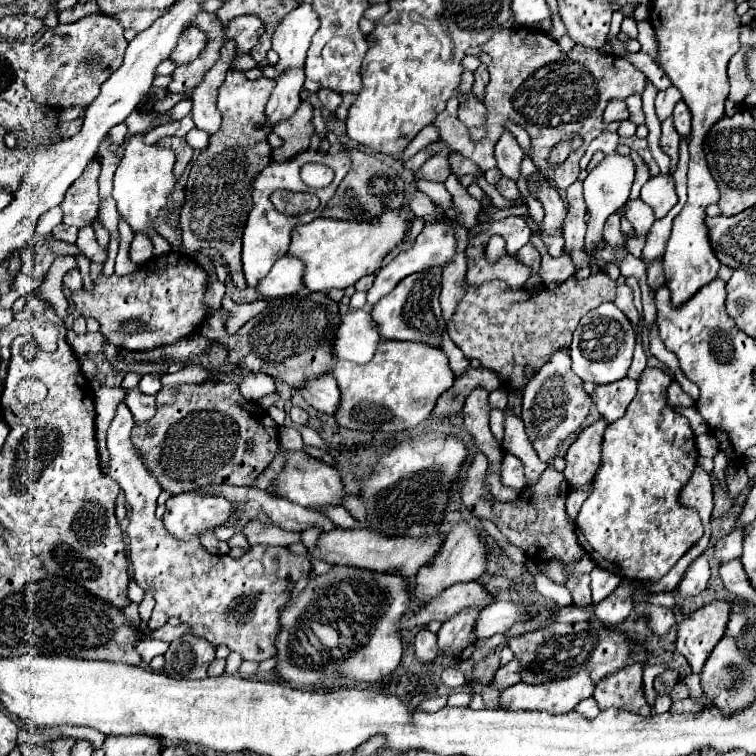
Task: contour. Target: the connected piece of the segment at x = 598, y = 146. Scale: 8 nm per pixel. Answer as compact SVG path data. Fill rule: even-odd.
M606 132L600 134L598 138L594 138L586 150L586 154L580 160L580 169L585 170L596 152L604 152L604 154L614 154L618 148L618 134L616 132Z

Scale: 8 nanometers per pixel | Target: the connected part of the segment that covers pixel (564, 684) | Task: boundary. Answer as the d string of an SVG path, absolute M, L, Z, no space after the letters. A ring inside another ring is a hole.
M582 670L572 678L538 686L518 682L500 694L500 704L508 710L546 710L550 714L564 714L574 710L580 700L590 698L592 692L594 682L588 670Z

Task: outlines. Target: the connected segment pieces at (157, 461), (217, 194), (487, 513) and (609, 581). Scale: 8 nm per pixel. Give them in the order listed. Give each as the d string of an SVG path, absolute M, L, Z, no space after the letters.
M206 380L190 386L162 386L156 394L156 416L148 426L136 426L132 442L144 464L160 486L172 494L192 492L206 484L250 486L252 480L272 462L278 450L278 426L264 408L246 400L236 384Z
M228 70L226 80L218 90L218 110L222 114L222 126L210 136L210 144L194 160L190 176L186 182L186 204L180 212L182 216L182 240L184 252L192 254L200 246L214 248L228 264L230 278L236 288L246 288L242 274L242 232L248 210L252 208L252 182L264 166L272 160L272 148L268 144L268 134L272 132L266 118L264 106L274 90L276 82L268 78L248 80L244 70Z
M476 452L470 462L470 468L462 480L460 494L462 494L462 502L468 510L472 510L480 518L492 520L500 528L500 532L508 538L508 542L522 548L526 552L526 556L532 558L534 562L552 560L552 558L570 562L570 560L581 558L585 552L578 544L574 526L566 520L564 500L566 500L566 494L570 488L568 488L564 474L560 474L552 466L548 466L536 486L528 486L522 490L518 504L492 504L492 500L488 496L488 488L484 484L486 464L488 464L486 456L482 452Z
M598 566L590 572L590 577L590 589L594 604L600 602L602 598L606 598L618 586L618 582L620 582L620 576L616 576L616 574L608 572L608 570L602 570Z

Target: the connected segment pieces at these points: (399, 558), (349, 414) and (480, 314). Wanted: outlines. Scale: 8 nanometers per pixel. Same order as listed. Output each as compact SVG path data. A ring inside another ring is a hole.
M334 528L332 532L326 532L320 536L316 550L312 550L314 558L320 558L330 564L340 566L354 566L364 568L372 572L386 572L386 574L398 574L398 576L410 576L414 578L422 566L432 562L436 558L436 552L440 552L442 536L384 536L376 530L344 530Z
M382 340L370 362L336 362L332 374L342 392L336 412L338 424L364 432L400 432L418 426L432 414L436 400L454 384L448 356L440 348L424 346L420 342Z
M604 272L590 274L588 280L568 278L556 292L544 288L530 294L522 288L510 290L504 282L490 282L480 288L466 286L466 294L448 324L448 334L466 358L476 358L484 368L494 370L506 382L506 388L522 388L524 368L534 366L538 370L552 352L570 346L580 318L604 302L614 302L614 296L616 282Z

